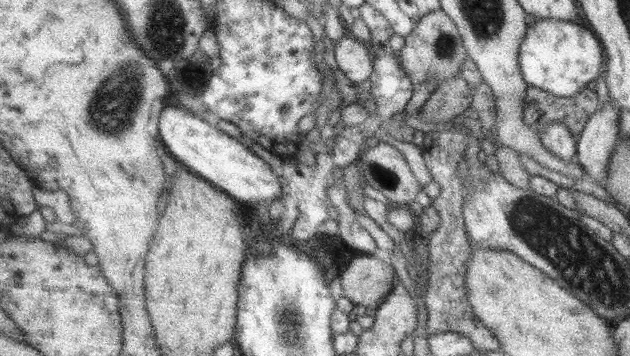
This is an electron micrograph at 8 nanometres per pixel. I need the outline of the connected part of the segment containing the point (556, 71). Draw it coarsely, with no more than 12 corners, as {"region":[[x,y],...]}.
{"region":[[539,19],[519,65],[531,86],[577,95],[605,67],[596,35]]}

